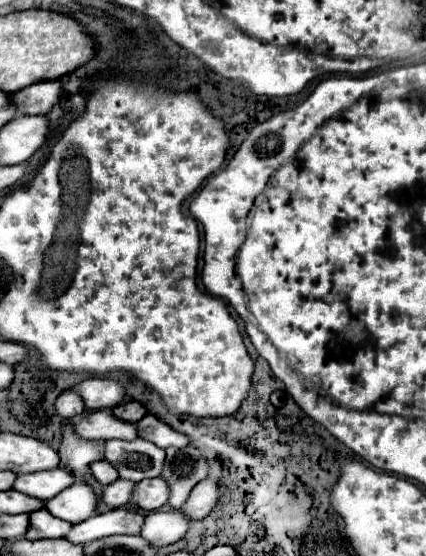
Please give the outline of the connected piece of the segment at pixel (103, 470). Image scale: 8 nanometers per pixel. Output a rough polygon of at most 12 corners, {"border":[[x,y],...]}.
{"border":[[104,459],[92,463],[92,475],[100,485],[110,485],[118,473]]}

